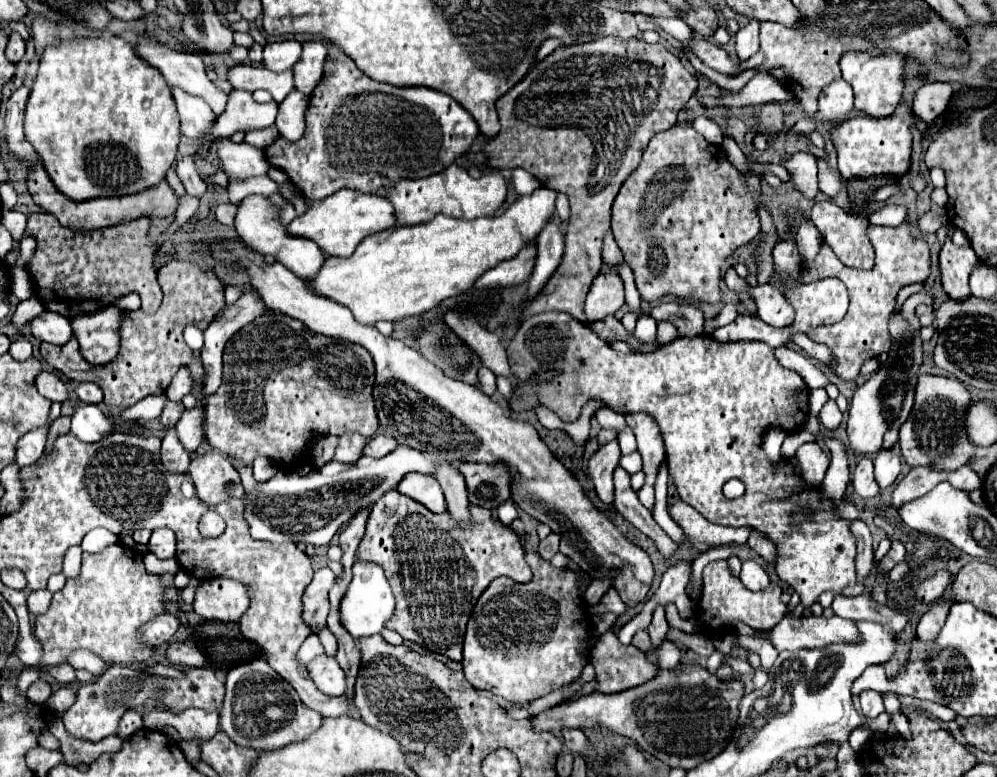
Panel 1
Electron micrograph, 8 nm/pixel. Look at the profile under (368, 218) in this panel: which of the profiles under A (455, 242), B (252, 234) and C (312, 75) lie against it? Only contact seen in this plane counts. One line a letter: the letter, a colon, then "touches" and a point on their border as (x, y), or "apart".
A: touches (361, 241)
B: touches (307, 239)
C: apart

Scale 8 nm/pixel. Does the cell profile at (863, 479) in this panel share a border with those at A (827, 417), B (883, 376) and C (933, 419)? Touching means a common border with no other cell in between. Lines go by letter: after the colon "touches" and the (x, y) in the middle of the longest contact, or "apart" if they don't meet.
A: apart
B: touches (864, 456)
C: apart

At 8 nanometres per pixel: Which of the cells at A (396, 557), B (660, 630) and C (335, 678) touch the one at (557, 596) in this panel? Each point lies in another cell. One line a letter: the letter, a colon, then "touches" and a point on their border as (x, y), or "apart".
A: touches (485, 589)
B: apart
C: apart

